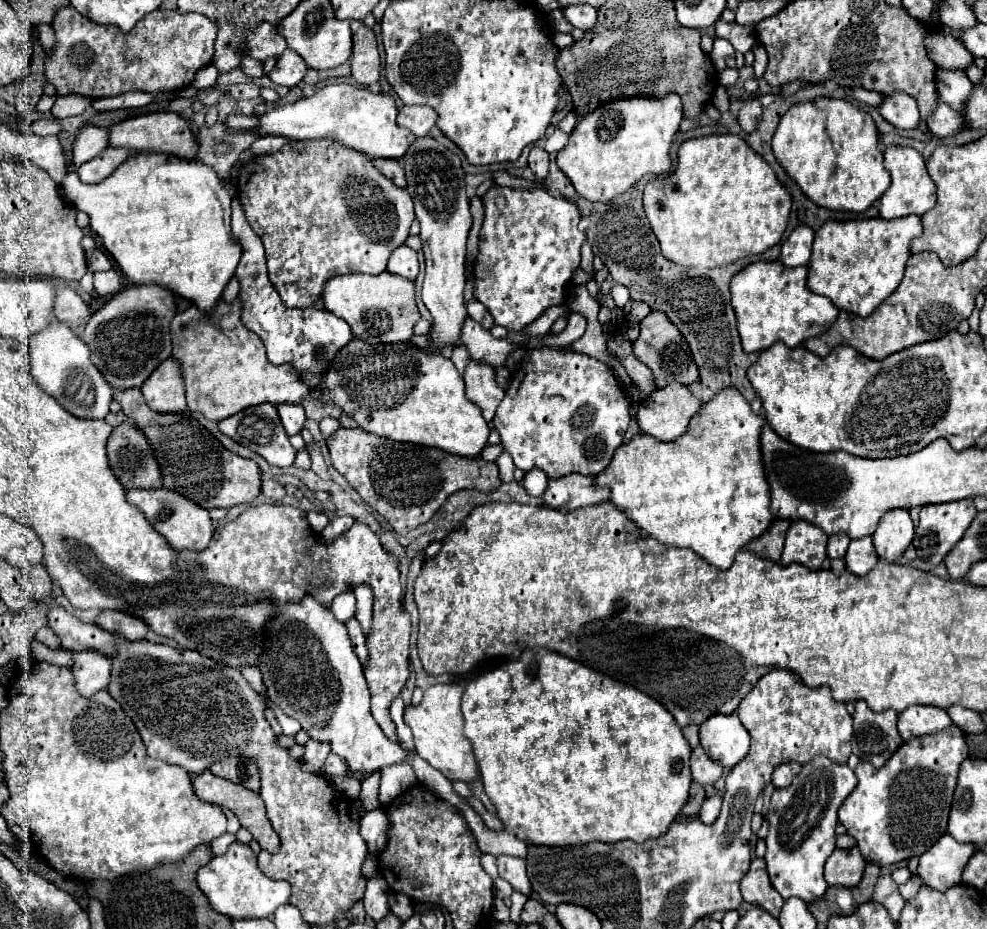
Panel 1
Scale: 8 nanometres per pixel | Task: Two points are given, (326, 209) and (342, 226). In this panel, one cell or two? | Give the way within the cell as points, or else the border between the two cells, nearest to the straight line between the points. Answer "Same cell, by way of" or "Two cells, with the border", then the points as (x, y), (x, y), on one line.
Same cell, by way of (337, 210)

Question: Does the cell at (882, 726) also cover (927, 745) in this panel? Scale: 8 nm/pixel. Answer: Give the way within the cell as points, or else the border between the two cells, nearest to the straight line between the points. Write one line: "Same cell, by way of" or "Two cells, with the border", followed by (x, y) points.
Two cells, with the border (861, 761), (870, 762), (872, 766), (881, 768), (890, 760), (894, 752), (900, 749), (903, 741)

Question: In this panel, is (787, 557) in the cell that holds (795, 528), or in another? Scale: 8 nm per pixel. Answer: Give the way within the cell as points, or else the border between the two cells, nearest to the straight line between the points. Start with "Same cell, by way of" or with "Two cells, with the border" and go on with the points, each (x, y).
Same cell, by way of (789, 548)

